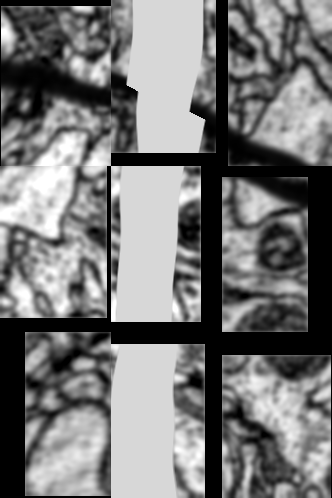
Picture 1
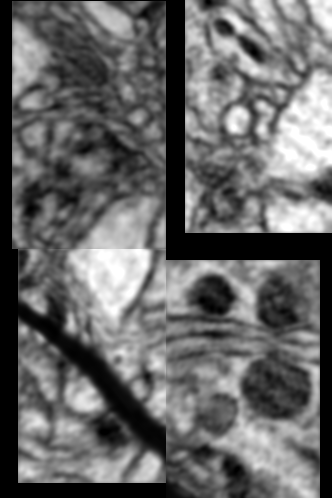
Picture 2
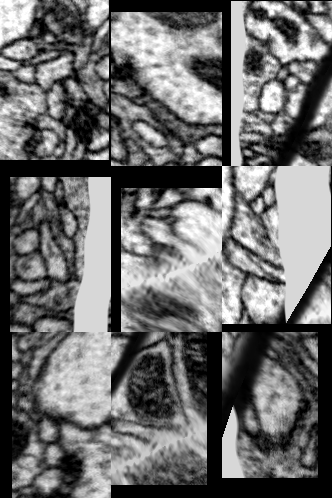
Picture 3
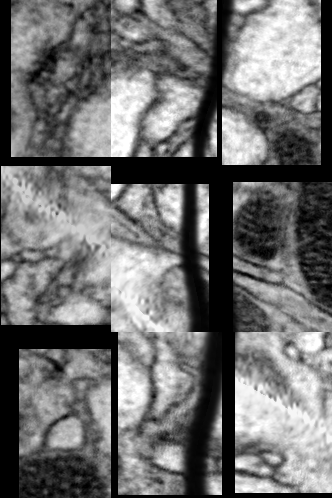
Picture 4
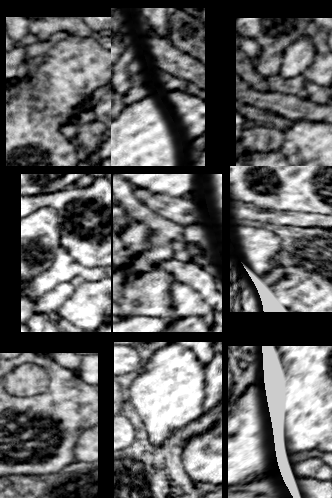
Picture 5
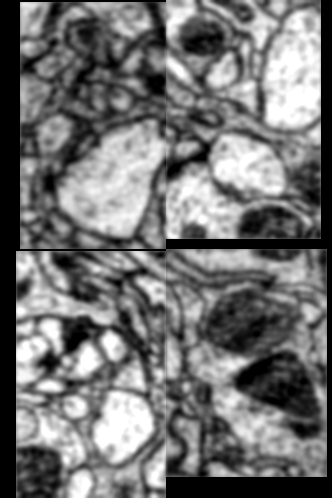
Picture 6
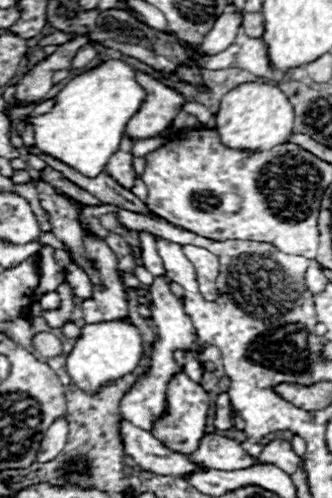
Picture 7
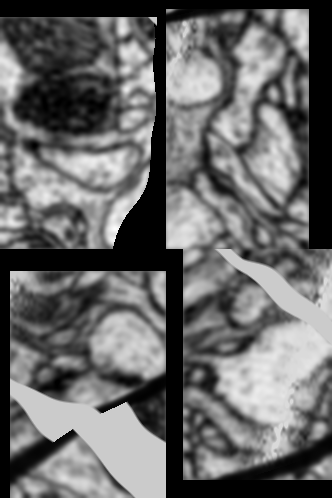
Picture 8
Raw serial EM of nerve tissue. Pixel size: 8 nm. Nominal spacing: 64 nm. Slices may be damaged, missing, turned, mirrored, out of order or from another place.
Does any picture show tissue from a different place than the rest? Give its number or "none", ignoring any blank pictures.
none

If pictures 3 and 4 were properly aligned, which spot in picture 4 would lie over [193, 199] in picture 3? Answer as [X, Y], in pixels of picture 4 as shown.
[80, 287]

